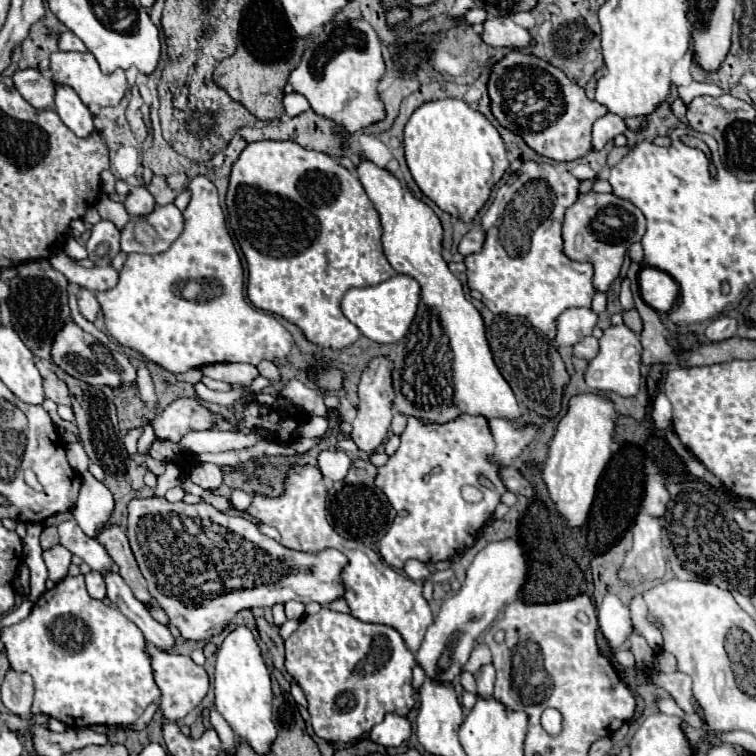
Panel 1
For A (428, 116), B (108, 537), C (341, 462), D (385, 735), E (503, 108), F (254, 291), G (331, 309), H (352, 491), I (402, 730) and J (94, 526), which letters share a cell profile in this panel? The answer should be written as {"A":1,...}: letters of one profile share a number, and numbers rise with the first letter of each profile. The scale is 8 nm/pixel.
{"A":1,"B":2,"C":3,"D":4,"E":5,"F":6,"G":6,"H":7,"I":4,"J":8}

